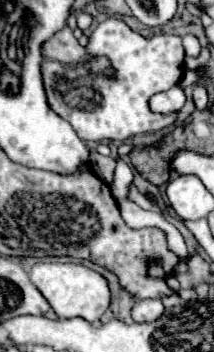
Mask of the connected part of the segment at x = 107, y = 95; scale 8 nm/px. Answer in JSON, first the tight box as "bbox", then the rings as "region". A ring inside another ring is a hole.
{"bbox":[42,18,184,140],"region":[[[108,18],[92,32],[88,52],[114,60],[116,78],[90,74],[84,66],[66,66],[52,60],[42,64],[44,88],[50,108],[68,120],[82,140],[128,140],[174,126],[178,112],[156,114],[150,110],[148,100],[158,92],[170,90],[178,84],[178,80],[182,80],[184,48],[180,36],[156,34],[152,38],[144,38],[142,34],[130,30],[124,20]]]}

